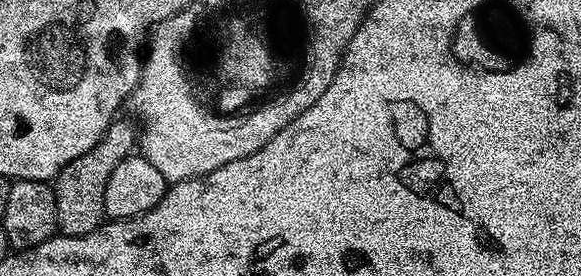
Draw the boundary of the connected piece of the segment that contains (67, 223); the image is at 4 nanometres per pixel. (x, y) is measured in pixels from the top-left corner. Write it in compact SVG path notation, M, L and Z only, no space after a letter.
M122 120L112 122L100 142L93 144L89 152L77 156L77 160L70 162L61 173L55 175L53 189L60 235L69 238L85 236L103 225L105 184L109 184L109 175L113 172L113 168L117 168L121 160L132 157L137 146L137 126L134 121L131 122L122 122Z

